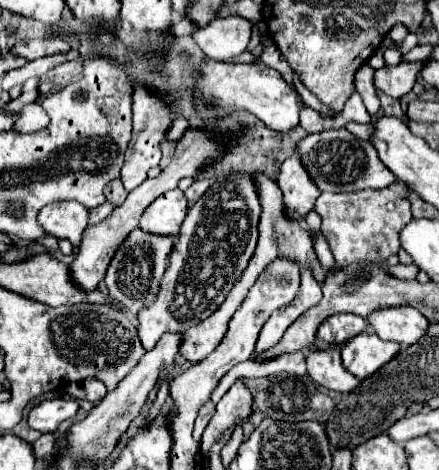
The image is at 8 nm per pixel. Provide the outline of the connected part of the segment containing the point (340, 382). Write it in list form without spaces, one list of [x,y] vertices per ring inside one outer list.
[[[313,347],[307,355],[307,371],[315,383],[339,393],[355,391],[363,381],[357,379],[353,373],[345,371],[339,351],[335,347],[327,347],[327,349]]]

